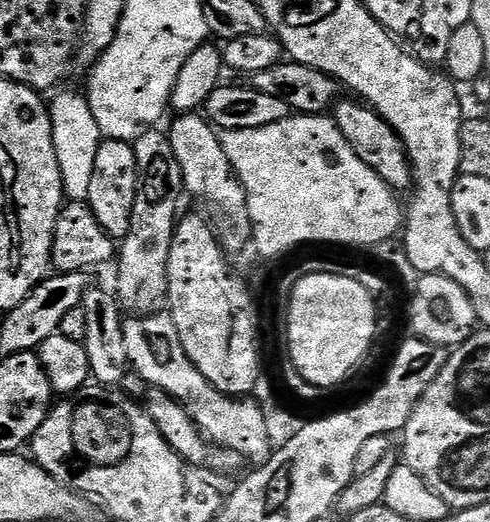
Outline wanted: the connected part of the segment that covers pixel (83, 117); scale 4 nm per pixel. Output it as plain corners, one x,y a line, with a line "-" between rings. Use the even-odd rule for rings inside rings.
61,89
52,96
48,104
51,117
51,137
55,145
55,161
59,161
59,177
63,181
66,200
84,203
91,193
91,177
95,174
95,156
103,136
91,113
91,105
84,94
-
58,94
58,95
57,95
-
57,95
57,96
56,96

